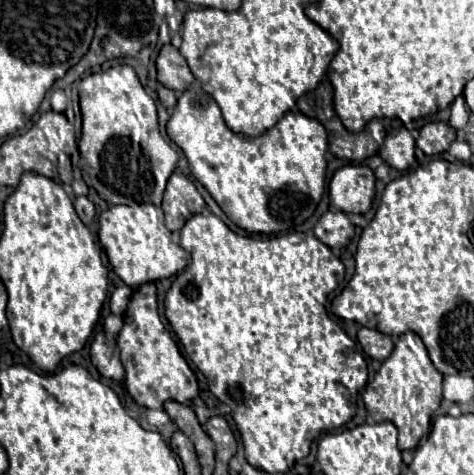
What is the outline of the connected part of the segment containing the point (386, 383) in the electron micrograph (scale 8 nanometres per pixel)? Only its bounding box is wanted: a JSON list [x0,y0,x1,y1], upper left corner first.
[364,332,442,450]

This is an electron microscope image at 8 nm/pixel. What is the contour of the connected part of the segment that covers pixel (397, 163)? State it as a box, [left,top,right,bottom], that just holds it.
[378,128,414,170]

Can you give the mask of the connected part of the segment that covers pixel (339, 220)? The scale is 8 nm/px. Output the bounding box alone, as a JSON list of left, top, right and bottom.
[314,212,354,248]

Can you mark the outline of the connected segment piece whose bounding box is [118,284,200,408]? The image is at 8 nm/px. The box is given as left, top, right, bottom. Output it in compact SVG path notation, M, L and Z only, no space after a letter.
M144 284L134 290L128 312L124 314L124 326L118 334L118 348L126 370L126 388L140 406L162 408L166 400L176 400L184 404L198 396L200 390L196 374L190 370L174 338L160 322L154 284Z

